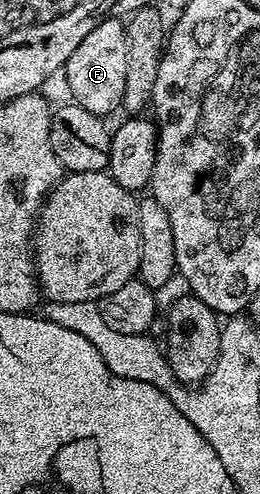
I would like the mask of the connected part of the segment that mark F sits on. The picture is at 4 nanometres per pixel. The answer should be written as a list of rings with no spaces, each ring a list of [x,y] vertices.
[[[117,17],[102,19],[83,41],[79,41],[79,49],[71,53],[65,62],[63,76],[69,86],[72,102],[102,117],[120,108],[123,97],[123,84],[127,82],[127,49],[129,48],[129,33],[124,22]]]

